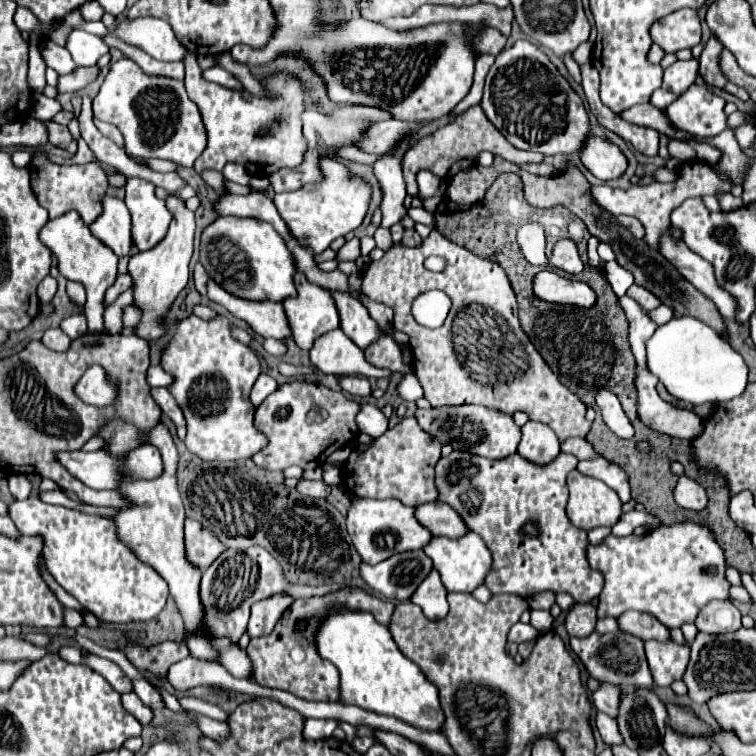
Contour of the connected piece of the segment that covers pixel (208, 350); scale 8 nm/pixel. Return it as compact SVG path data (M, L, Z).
M190 314L178 320L168 346L162 350L160 366L174 378L168 390L186 416L184 444L190 452L202 460L240 460L266 448L268 438L254 426L256 408L250 402L250 390L262 364L250 346L232 336L226 316L216 314L212 320L202 320Z

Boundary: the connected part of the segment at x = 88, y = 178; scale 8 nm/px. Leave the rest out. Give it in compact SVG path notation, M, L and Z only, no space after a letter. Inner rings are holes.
M34 152L32 160L28 164L30 170L30 182L32 182L32 190L40 202L40 206L44 206L50 214L50 218L62 216L68 210L78 210L82 220L86 224L90 224L100 212L100 200L106 194L108 188L108 178L106 174L100 170L100 166L96 164L56 164L50 162L46 152Z

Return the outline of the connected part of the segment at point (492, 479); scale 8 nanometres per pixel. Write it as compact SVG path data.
M456 450L446 458L440 458L436 464L436 488L440 492L440 500L450 504L466 522L466 526L480 534L486 546L492 552L494 566L486 576L486 586L492 594L518 594L522 598L530 598L536 592L552 590L552 592L568 592L576 602L590 602L600 594L604 586L604 578L600 572L594 572L586 558L588 536L586 530L576 528L566 516L568 488L566 476L578 464L578 458L566 452L560 452L552 464L532 464L524 460L518 452L504 460L488 460L476 454L468 454L464 450Z

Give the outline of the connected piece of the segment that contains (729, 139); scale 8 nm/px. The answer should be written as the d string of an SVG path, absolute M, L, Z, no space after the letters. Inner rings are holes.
M724 130L722 134L718 134L716 138L710 138L710 140L702 140L702 142L710 142L714 146L718 146L722 150L722 164L726 168L726 172L732 176L732 178L742 178L744 170L746 170L746 164L748 164L748 158L746 154L740 150L734 134L730 130Z

